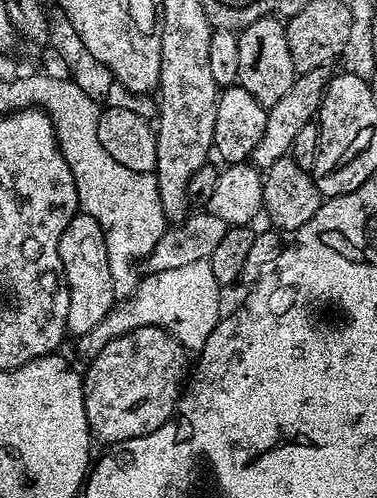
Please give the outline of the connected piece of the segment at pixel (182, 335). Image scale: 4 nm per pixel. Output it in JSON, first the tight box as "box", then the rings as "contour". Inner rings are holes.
{"box":[102,260,222,353],"contour":[[[207,260],[178,266],[178,270],[154,272],[143,278],[145,280],[137,286],[136,293],[129,300],[121,299],[108,313],[102,325],[103,331],[112,332],[108,334],[117,337],[153,324],[156,328],[166,329],[189,353],[199,353],[206,346],[206,338],[210,338],[222,319],[222,286],[214,278],[214,270],[210,270]]]}

